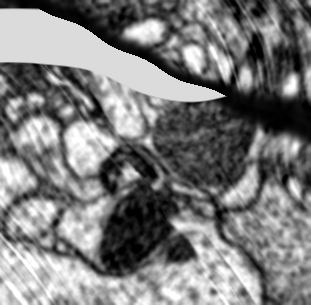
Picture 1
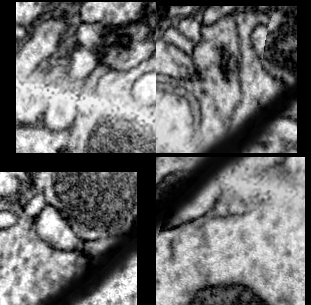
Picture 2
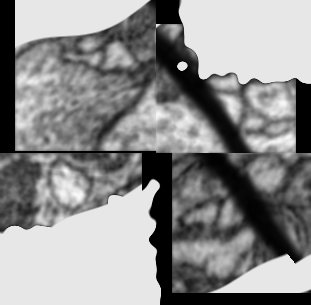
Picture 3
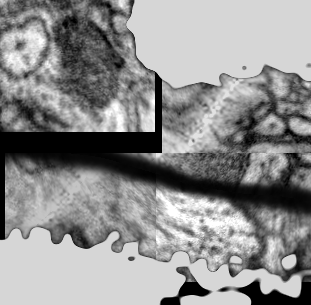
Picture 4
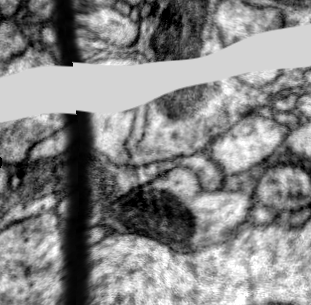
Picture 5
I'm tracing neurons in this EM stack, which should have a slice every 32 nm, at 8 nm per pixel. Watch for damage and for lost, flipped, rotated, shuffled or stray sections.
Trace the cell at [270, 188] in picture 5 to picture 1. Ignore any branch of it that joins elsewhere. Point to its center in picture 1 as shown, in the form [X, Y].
[33, 217]

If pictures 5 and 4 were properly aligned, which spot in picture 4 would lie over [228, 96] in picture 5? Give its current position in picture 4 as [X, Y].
[37, 91]

